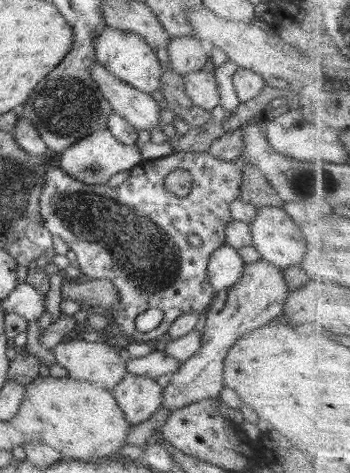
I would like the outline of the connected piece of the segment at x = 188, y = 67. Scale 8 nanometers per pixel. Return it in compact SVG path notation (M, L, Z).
M171 37L167 46L172 70L178 76L188 72L201 71L208 56L202 50L201 42L195 37Z

